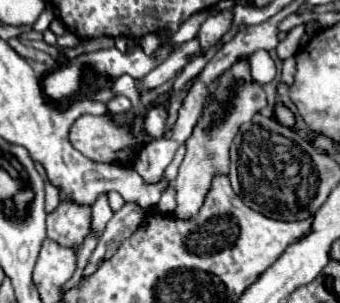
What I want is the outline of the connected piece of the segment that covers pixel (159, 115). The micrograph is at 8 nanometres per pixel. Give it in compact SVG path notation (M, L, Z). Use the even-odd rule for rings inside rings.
M155 105L147 111L145 131L155 139L159 139L163 135L163 131L165 131L165 107L163 105Z

